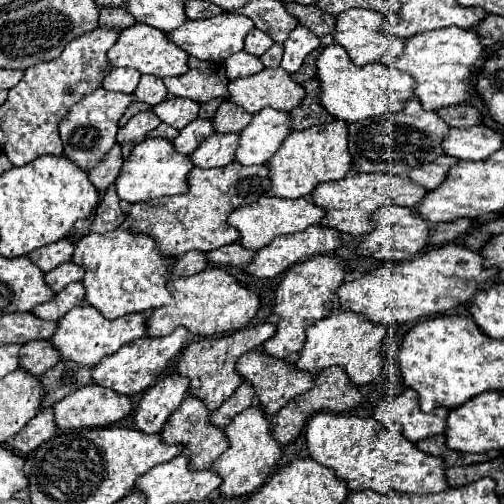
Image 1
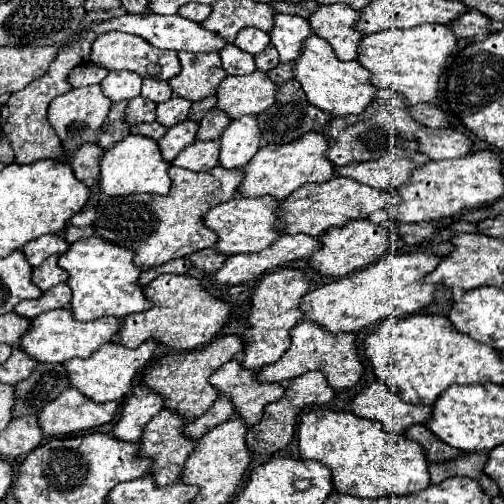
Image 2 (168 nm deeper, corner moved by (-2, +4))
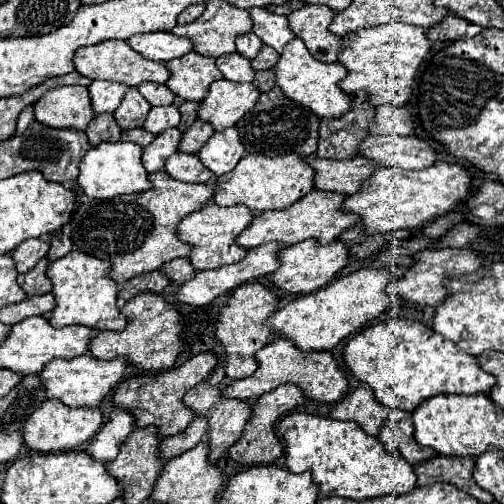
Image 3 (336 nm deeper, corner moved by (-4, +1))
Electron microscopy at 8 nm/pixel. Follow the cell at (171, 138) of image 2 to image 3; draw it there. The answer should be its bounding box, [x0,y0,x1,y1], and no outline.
[143,128,181,172]

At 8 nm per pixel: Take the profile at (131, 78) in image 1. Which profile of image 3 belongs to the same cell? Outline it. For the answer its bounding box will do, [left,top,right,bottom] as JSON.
[89,80,129,114]

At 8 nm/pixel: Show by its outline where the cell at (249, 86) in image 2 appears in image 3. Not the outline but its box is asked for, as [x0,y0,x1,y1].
[199,80,259,132]

